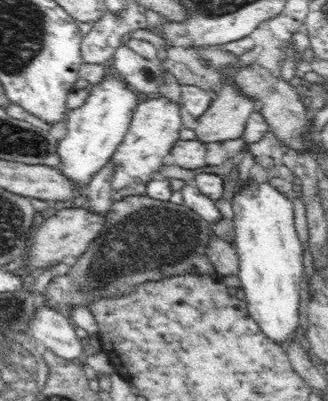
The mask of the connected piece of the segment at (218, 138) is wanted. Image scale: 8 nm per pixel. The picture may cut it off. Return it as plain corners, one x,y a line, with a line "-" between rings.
224,77
223,85
209,108
197,118
196,139
202,143
227,142
243,136
248,118
258,110
255,102
239,92
239,88

